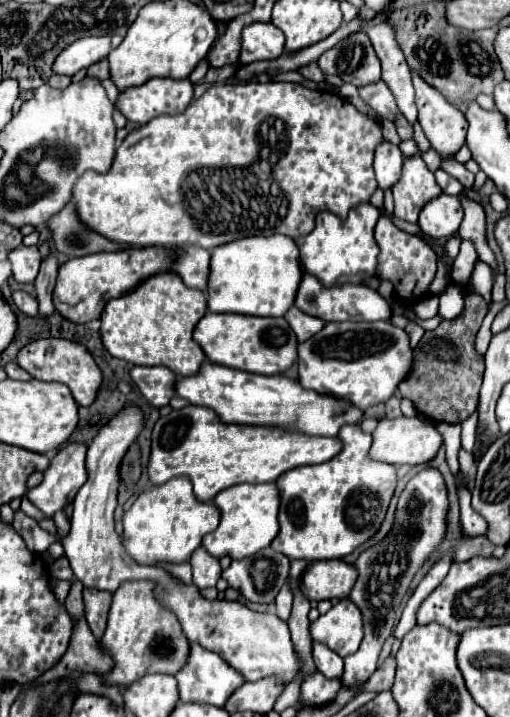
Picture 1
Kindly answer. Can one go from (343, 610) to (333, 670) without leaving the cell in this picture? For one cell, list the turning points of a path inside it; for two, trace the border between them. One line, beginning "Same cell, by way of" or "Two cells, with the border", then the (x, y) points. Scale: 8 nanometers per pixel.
Two cells, with the border (313, 642), (318, 642), (319, 644), (327, 645), (327, 648), (332, 649), (332, 651), (335, 651), (336, 653), (338, 653), (340, 657), (343, 658)

